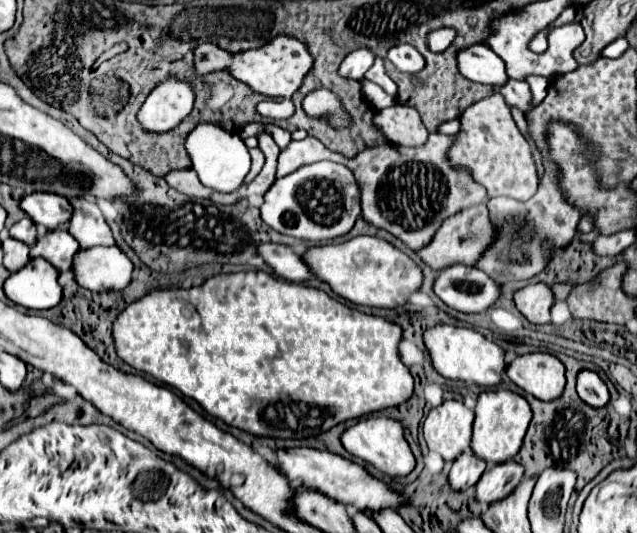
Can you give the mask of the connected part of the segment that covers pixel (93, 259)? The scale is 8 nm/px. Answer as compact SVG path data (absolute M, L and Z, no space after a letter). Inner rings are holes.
M117 247L81 249L73 261L77 283L89 291L121 291L133 279L133 263Z

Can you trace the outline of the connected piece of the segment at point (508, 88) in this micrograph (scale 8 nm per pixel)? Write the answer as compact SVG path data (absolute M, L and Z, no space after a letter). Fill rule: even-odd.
M509 79L505 83L505 87L499 89L499 93L505 97L507 105L515 105L519 107L523 113L527 113L531 109L531 91L529 91L529 85L527 81L515 81L515 79Z

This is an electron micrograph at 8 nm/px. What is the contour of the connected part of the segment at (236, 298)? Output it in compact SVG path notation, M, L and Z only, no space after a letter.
M239 271L239 273L219 273L209 277L205 283L191 287L191 289L165 289L165 291L151 291L139 301L131 303L125 307L125 311L117 317L113 325L113 339L117 347L117 355L137 371L143 371L157 381L175 387L181 391L185 397L195 399L209 415L223 419L227 425L245 429L253 435L261 437L309 437L317 435L321 431L329 431L341 421L347 419L357 419L361 415L387 409L387 407L397 407L405 403L413 395L413 375L407 369L407 365L401 361L399 355L399 341L403 337L403 329L399 323L391 323L383 317L367 315L361 313L353 307L347 307L327 295L323 289L313 289L297 283L289 283L285 279L277 279L267 271Z

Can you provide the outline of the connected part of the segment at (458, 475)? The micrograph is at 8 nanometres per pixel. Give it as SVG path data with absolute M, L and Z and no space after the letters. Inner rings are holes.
M465 451L465 455L453 461L453 467L449 471L449 483L453 489L465 491L481 479L485 469L487 469L487 463L483 459L479 459L471 451Z

